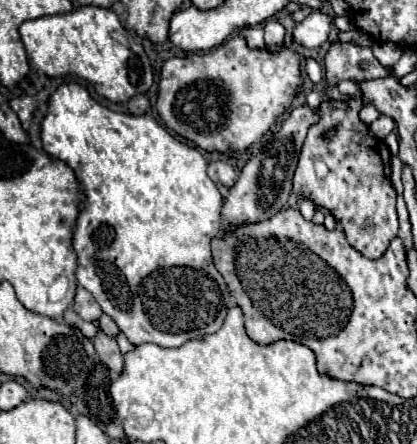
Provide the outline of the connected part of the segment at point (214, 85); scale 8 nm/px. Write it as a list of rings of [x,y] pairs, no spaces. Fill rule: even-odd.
[[[232,36],[228,38],[228,46],[222,44],[210,52],[186,54],[184,58],[166,60],[160,70],[156,110],[170,130],[194,142],[198,148],[240,156],[250,144],[258,142],[270,130],[276,118],[292,104],[300,80],[300,58],[290,48],[282,48],[280,52],[252,50],[246,46],[242,36]]]

